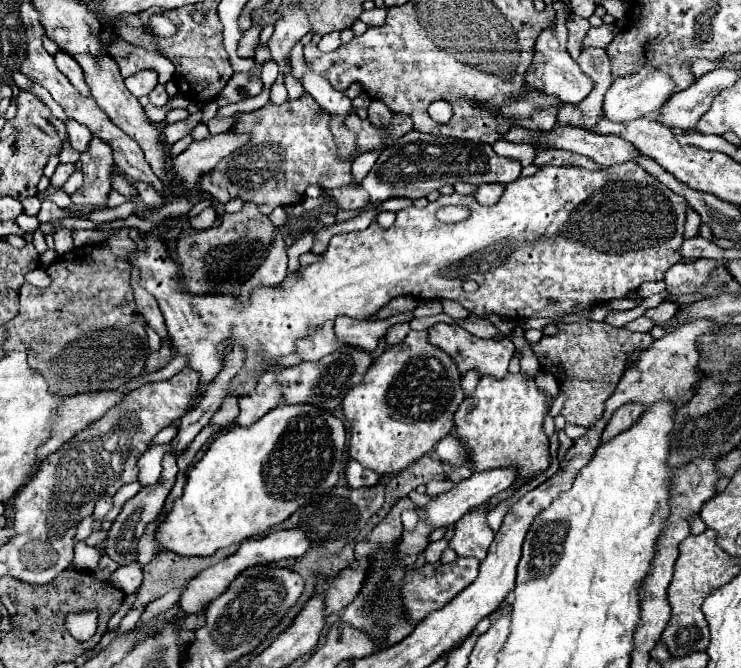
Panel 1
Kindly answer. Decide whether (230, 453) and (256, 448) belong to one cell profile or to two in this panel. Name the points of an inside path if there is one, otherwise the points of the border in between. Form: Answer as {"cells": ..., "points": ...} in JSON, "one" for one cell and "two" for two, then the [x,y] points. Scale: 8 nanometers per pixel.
{"cells":"one","points":[[243,454]]}

